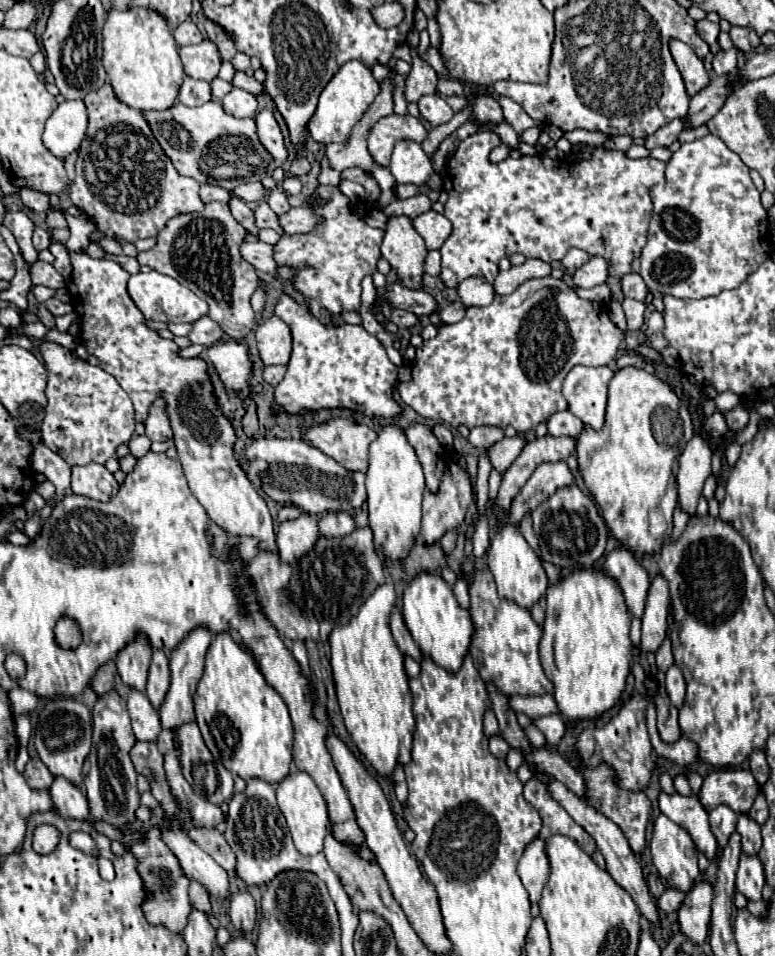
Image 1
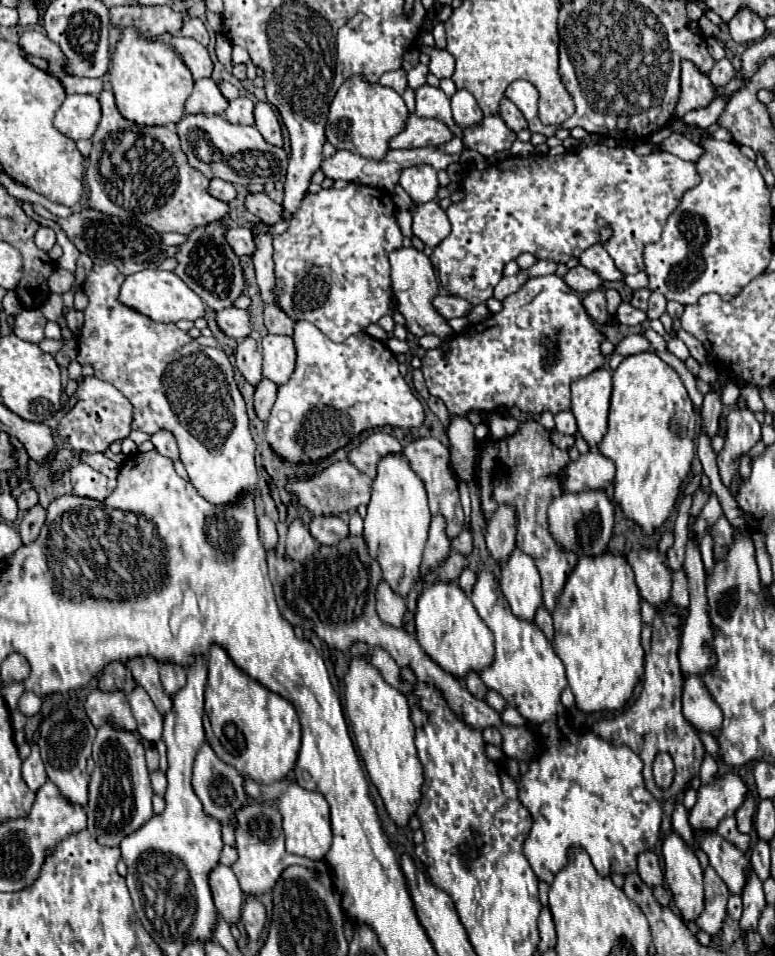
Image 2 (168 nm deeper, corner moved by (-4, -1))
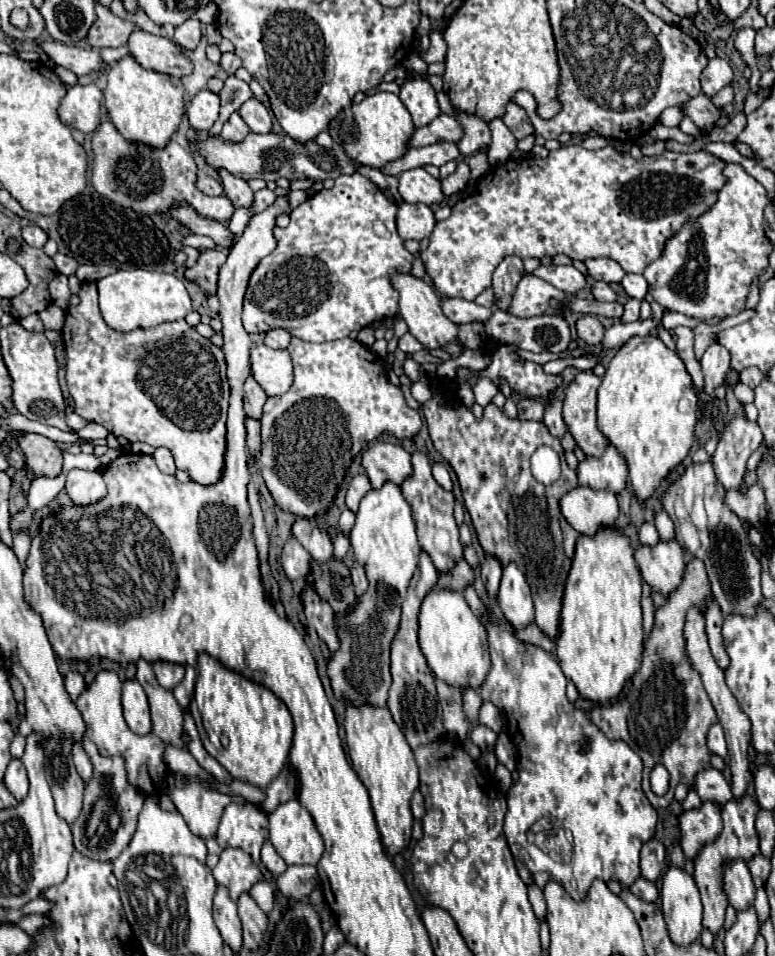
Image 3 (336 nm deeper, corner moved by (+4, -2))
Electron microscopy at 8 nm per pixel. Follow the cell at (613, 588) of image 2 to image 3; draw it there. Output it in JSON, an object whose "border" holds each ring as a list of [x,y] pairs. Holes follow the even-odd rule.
{"border":[[[613,526],[599,528],[593,536],[579,536],[571,572],[567,576],[563,610],[561,610],[561,634],[557,638],[557,658],[569,680],[575,682],[579,694],[593,702],[607,702],[615,698],[627,678],[641,666],[643,650],[643,618],[641,618],[641,572],[635,562],[635,550],[629,536]]]}

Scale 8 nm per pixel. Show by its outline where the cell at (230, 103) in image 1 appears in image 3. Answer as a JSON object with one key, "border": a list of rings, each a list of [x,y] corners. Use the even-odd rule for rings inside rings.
{"border":[[[233,112],[229,116],[229,120],[225,122],[223,126],[223,132],[221,132],[221,140],[225,142],[241,142],[247,134],[249,134],[249,126],[243,122],[243,118],[239,116],[239,112]]]}

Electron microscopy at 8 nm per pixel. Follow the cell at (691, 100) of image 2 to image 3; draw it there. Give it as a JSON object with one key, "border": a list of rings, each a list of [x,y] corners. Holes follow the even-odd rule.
{"border":[[[705,94],[689,98],[683,104],[683,108],[685,108],[685,116],[689,116],[695,122],[695,126],[705,132],[711,132],[715,128],[715,122],[721,116],[721,110]]]}

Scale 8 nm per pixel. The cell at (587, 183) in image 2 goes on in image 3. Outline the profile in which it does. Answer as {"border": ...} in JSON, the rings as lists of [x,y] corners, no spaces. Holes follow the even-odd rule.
{"border":[[[567,144],[551,150],[547,158],[527,159],[509,159],[501,167],[491,169],[477,184],[472,196],[467,196],[465,202],[457,202],[451,216],[435,226],[429,236],[429,248],[421,252],[421,260],[439,294],[475,300],[491,286],[491,274],[505,256],[543,258],[563,252],[573,260],[611,258],[619,262],[625,272],[643,272],[653,260],[661,258],[665,242],[679,232],[685,222],[699,218],[717,202],[717,192],[727,182],[723,176],[727,162],[705,150],[691,154],[669,152],[669,156],[661,154],[635,160],[629,152],[617,152],[611,146],[585,150],[579,144]]]}

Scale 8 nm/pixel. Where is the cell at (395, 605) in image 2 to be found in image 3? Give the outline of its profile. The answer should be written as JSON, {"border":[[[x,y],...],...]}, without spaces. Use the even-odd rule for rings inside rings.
{"border":[[[353,562],[351,564],[351,580],[353,580],[353,586],[355,586],[355,594],[361,596],[367,588],[367,578],[365,578],[365,570],[361,564]]]}

